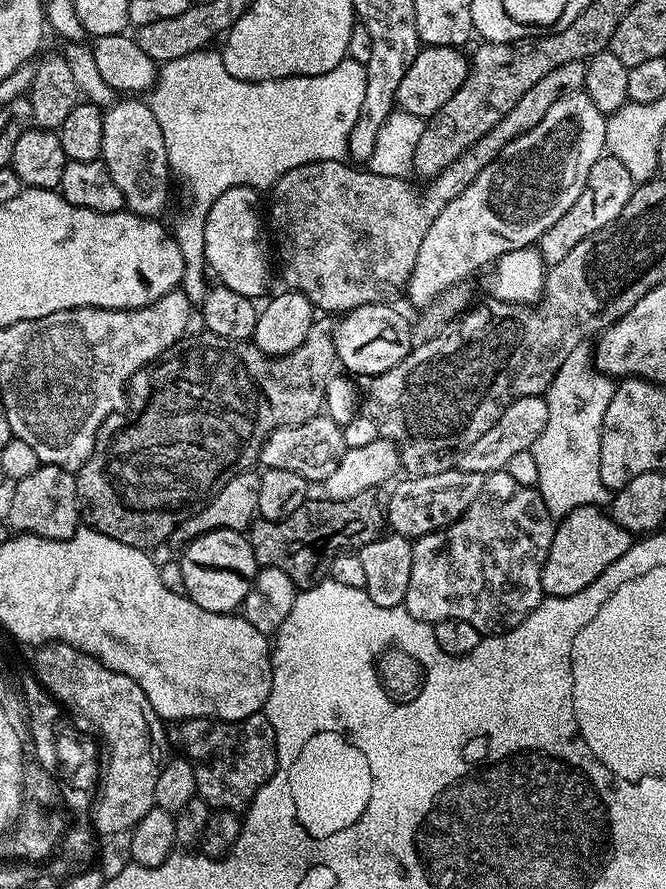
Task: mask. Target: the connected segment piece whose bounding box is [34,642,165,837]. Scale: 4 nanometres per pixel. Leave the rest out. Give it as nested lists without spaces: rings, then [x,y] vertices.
[[[49,642],[37,647],[36,667],[34,673],[45,691],[53,697],[65,713],[72,715],[72,720],[84,732],[89,732],[100,743],[100,760],[98,759],[98,779],[92,799],[90,817],[92,824],[100,831],[101,837],[119,832],[129,832],[140,821],[142,814],[156,807],[154,786],[158,786],[158,774],[161,765],[156,764],[156,756],[152,751],[156,748],[156,736],[164,732],[165,725],[154,710],[150,698],[130,678],[121,672],[115,672],[105,666],[98,658],[78,650],[63,642]]]

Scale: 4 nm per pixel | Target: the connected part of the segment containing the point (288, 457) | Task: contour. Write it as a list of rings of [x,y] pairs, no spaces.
[[[321,414],[301,424],[275,428],[260,447],[258,464],[264,470],[290,470],[291,473],[300,474],[307,482],[323,482],[337,468],[344,450],[343,427],[335,424],[326,414]]]

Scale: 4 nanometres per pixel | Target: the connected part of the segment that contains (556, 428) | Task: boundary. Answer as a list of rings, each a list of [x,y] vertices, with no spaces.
[[[584,346],[573,348],[563,357],[560,369],[548,385],[546,426],[533,442],[530,457],[536,463],[535,487],[539,488],[553,517],[563,518],[578,508],[611,503],[611,489],[601,481],[600,431],[615,389],[613,377],[597,369],[589,349],[587,352]]]

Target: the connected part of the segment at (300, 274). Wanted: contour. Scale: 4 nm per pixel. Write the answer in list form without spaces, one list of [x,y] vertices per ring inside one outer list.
[[[575,60],[574,62],[562,62],[562,66],[557,66],[554,70],[550,70],[550,74],[545,74],[542,78],[538,78],[538,82],[534,82],[534,86],[530,86],[530,90],[526,90],[526,94],[522,94],[522,98],[518,98],[518,102],[514,102],[514,106],[510,110],[510,114],[506,114],[506,118],[502,118],[502,122],[498,122],[498,126],[494,126],[494,130],[490,130],[486,134],[482,134],[482,138],[478,138],[478,142],[474,142],[474,146],[470,146],[470,150],[466,150],[458,158],[454,158],[454,162],[450,162],[450,166],[446,166],[446,170],[442,170],[436,176],[431,177],[427,181],[425,188],[415,188],[411,184],[411,179],[402,176],[379,176],[371,170],[363,170],[359,172],[356,168],[347,168],[343,159],[339,160],[315,160],[309,164],[302,166],[294,166],[294,170],[290,170],[286,174],[282,174],[282,178],[277,180],[270,189],[270,195],[276,201],[272,204],[268,216],[272,219],[272,228],[276,231],[276,244],[280,247],[280,272],[284,275],[284,280],[289,289],[302,293],[312,304],[313,309],[322,311],[324,314],[332,314],[328,312],[336,312],[335,314],[343,314],[349,312],[352,308],[358,306],[366,306],[367,304],[386,304],[395,301],[395,296],[405,291],[408,287],[408,279],[412,277],[414,266],[418,262],[418,250],[422,247],[422,238],[426,238],[426,230],[430,230],[430,226],[434,222],[434,218],[438,218],[438,214],[442,214],[442,210],[446,210],[446,206],[450,206],[450,202],[454,202],[454,198],[458,198],[458,194],[462,194],[462,190],[466,190],[466,186],[470,186],[470,182],[474,182],[474,178],[478,178],[478,174],[482,174],[482,170],[490,162],[494,162],[494,158],[498,158],[498,154],[504,147],[514,138],[518,138],[526,130],[530,130],[538,122],[542,122],[542,118],[546,115],[546,110],[550,110],[550,106],[554,106],[554,102],[558,102],[558,98],[567,96],[569,92],[581,91],[584,87],[584,79],[586,78],[587,63],[584,60]]]

